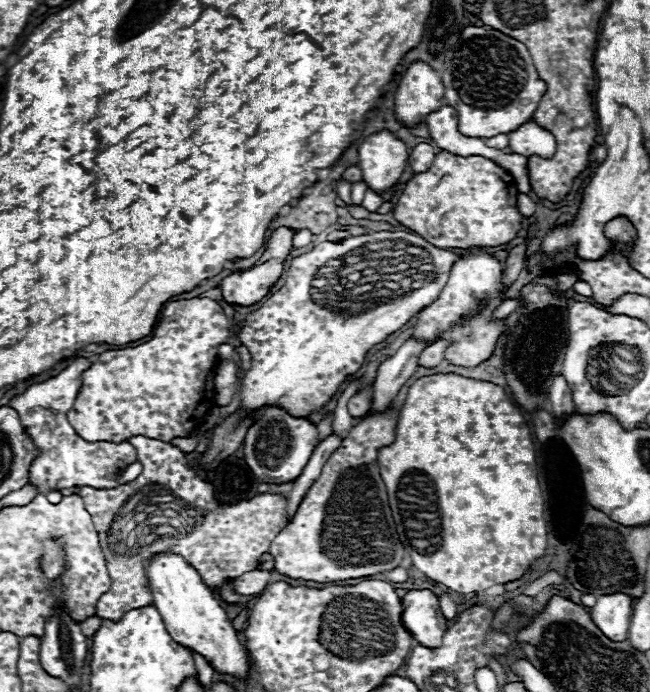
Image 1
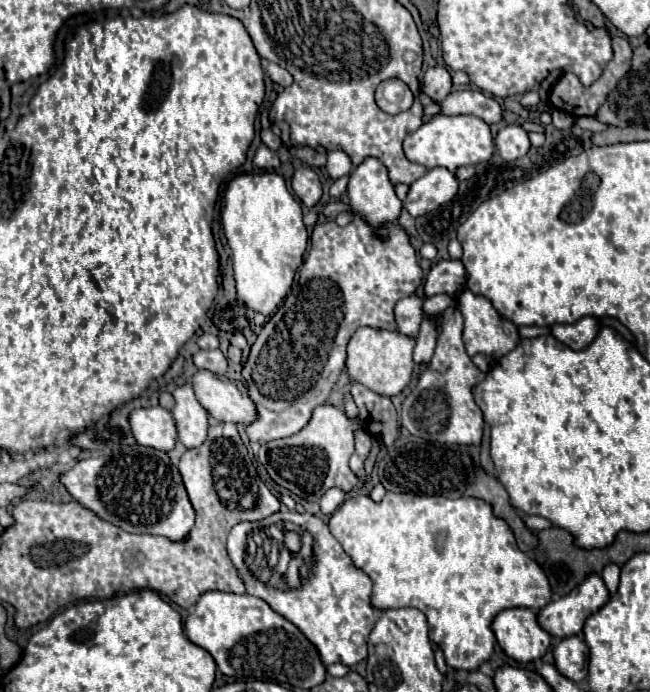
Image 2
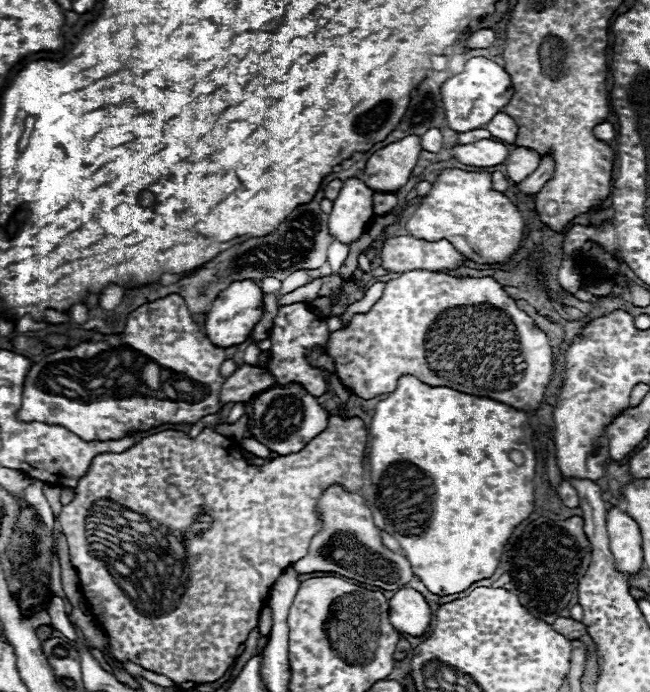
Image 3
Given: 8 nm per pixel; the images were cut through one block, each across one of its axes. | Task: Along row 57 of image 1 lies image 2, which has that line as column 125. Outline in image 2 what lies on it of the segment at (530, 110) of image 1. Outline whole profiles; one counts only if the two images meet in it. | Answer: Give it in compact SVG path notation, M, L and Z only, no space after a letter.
M124 446L114 456L78 460L76 466L62 476L62 484L86 508L102 520L134 534L166 536L182 540L194 526L194 510L186 496L180 472L166 452L144 446Z

